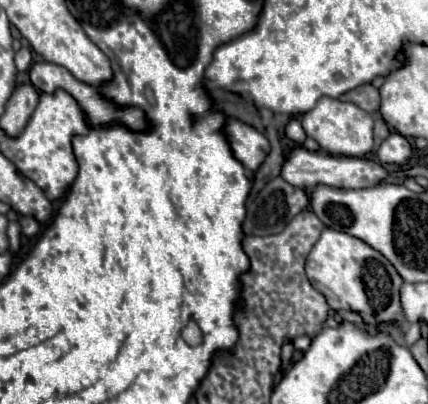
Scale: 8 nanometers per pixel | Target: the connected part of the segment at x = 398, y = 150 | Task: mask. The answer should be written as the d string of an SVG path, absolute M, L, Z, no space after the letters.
M390 134L378 148L378 160L390 166L406 164L410 154L412 154L412 144L400 134Z

